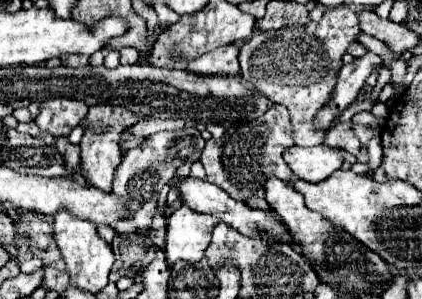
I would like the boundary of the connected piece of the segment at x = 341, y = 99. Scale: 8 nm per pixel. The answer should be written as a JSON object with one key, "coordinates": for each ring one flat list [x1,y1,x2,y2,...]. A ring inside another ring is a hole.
{"coordinates":[[366,53,360,59,354,59,350,65,344,65,340,69,338,75,338,85,334,91,334,99,326,105,326,109,322,109,322,113,318,113,318,127,328,127,332,123,332,119,342,113,360,93,366,77,374,71,374,67,380,67,382,59,376,53]]}

